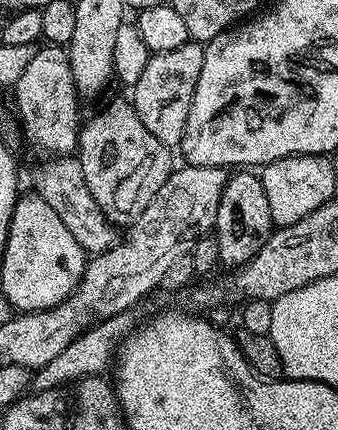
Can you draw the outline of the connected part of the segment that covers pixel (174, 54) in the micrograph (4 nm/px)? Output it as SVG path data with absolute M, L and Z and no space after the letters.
M188 40L174 51L151 54L145 63L145 72L130 90L129 100L135 106L137 119L145 123L150 133L169 147L177 147L185 135L185 122L189 119L189 107L193 107L193 91L197 91L197 79L201 79L203 45Z

